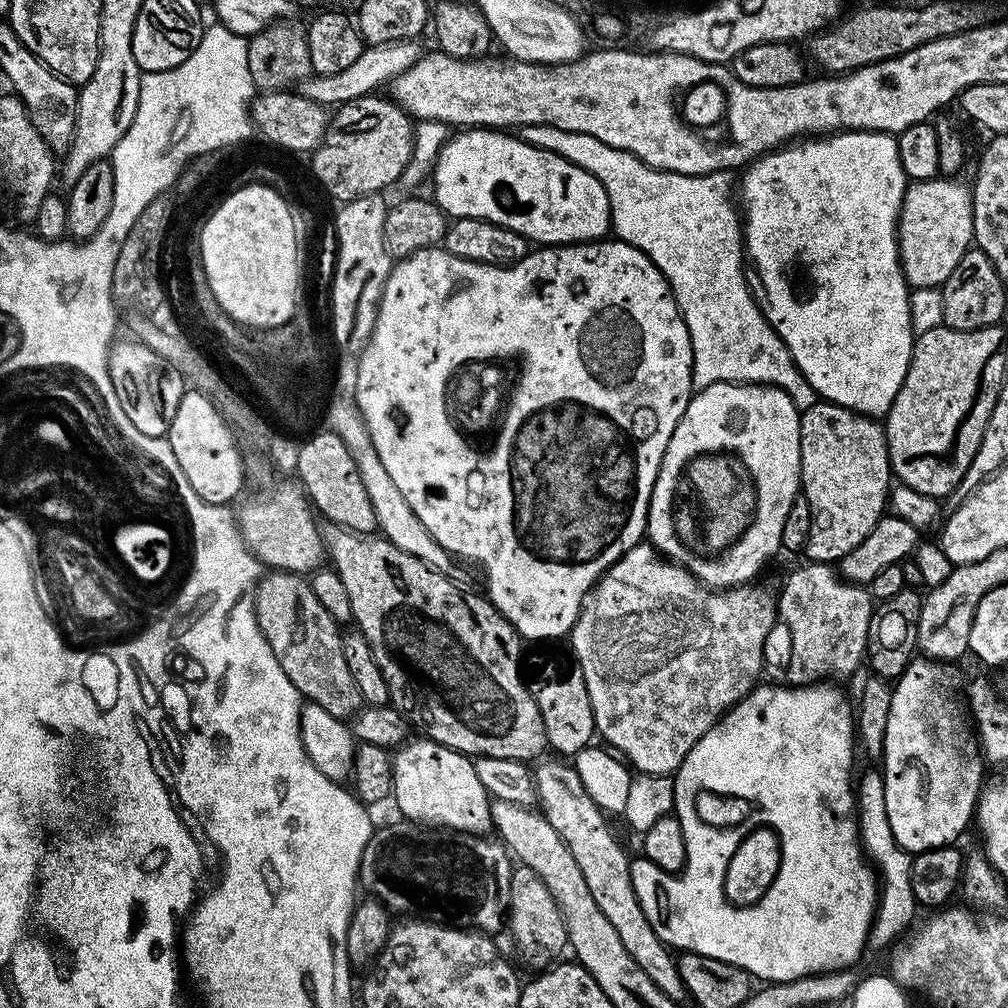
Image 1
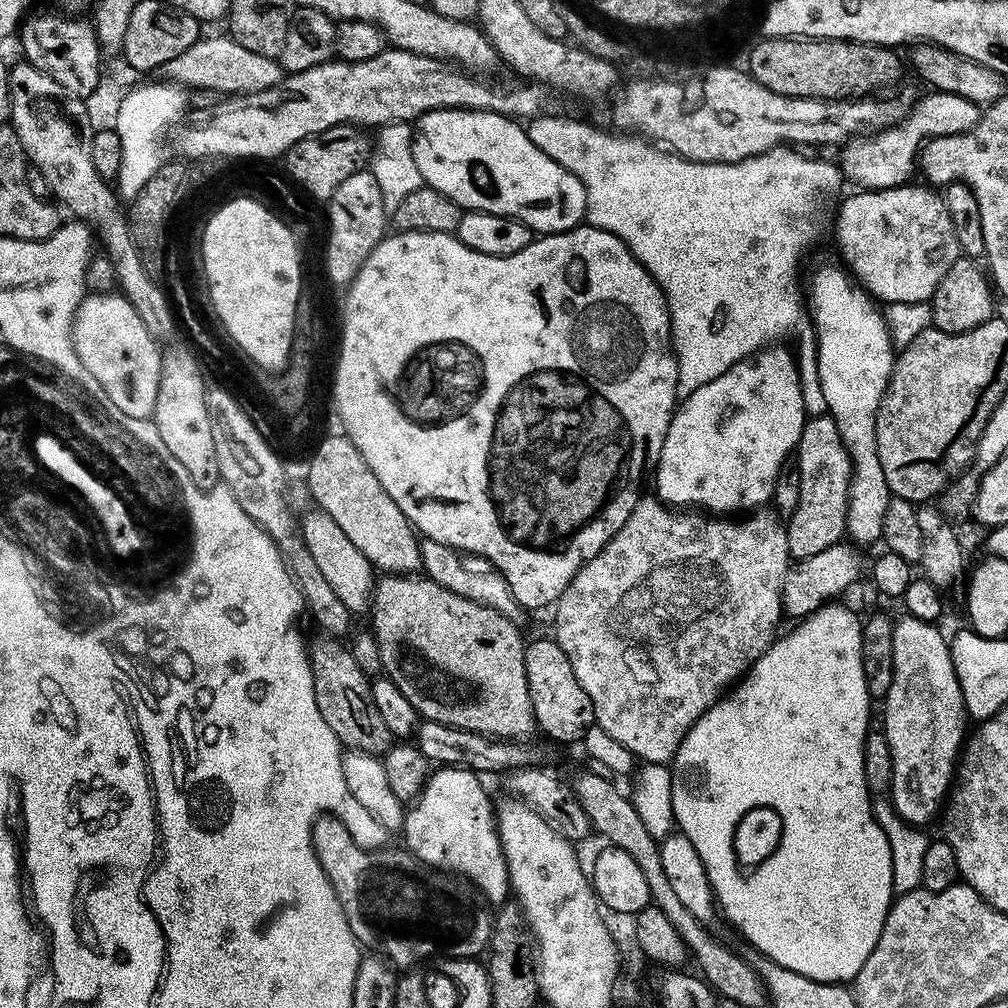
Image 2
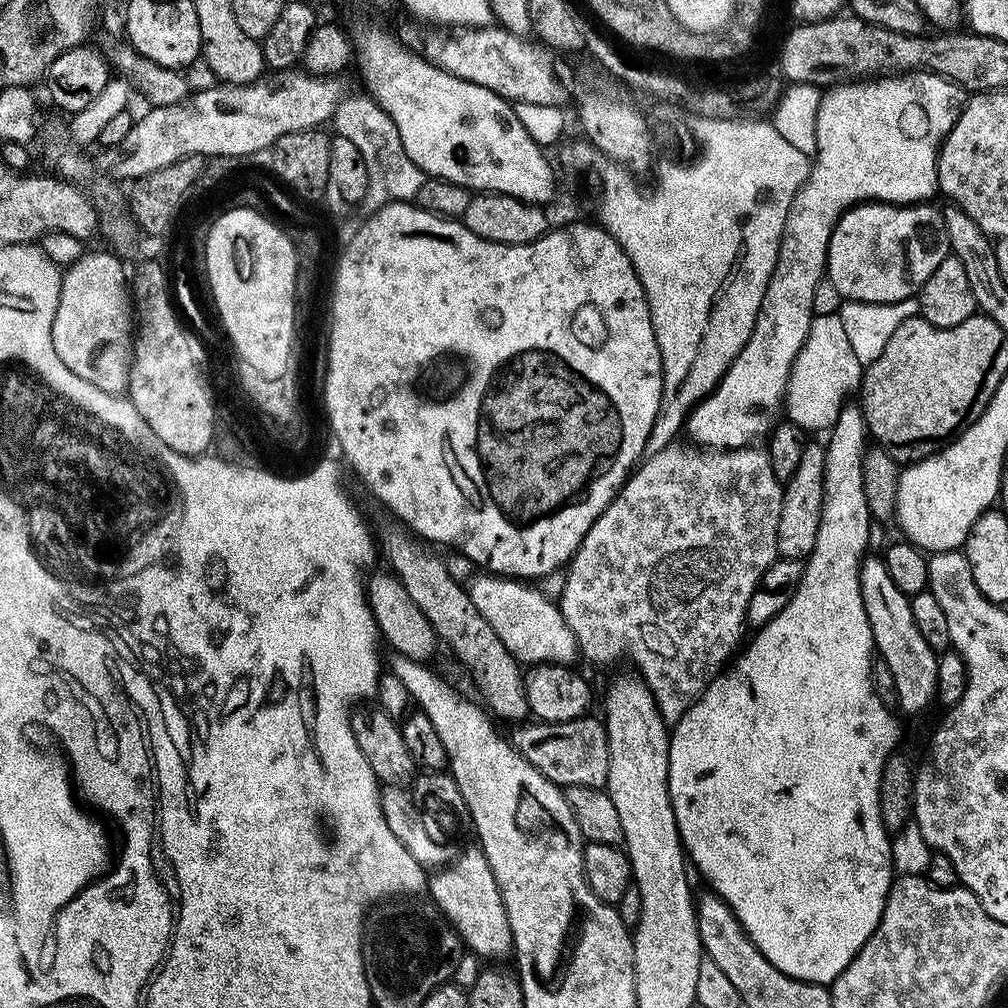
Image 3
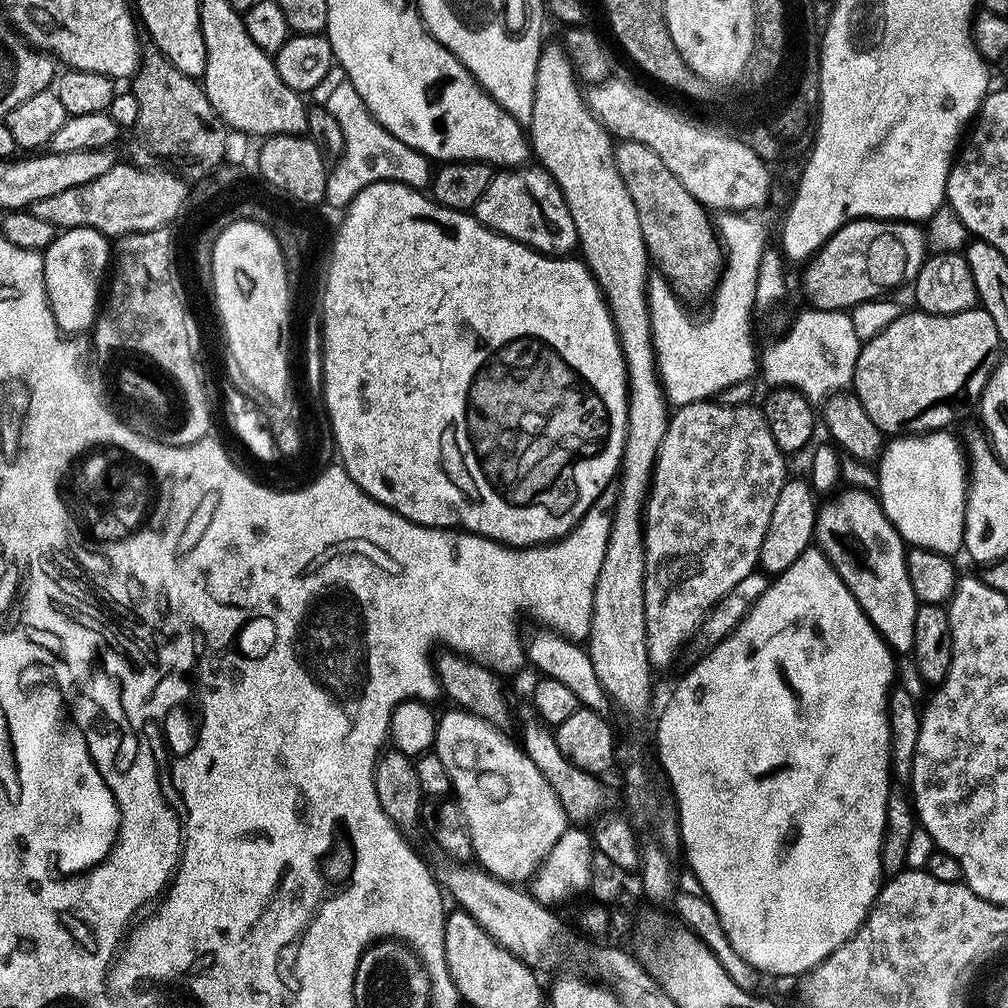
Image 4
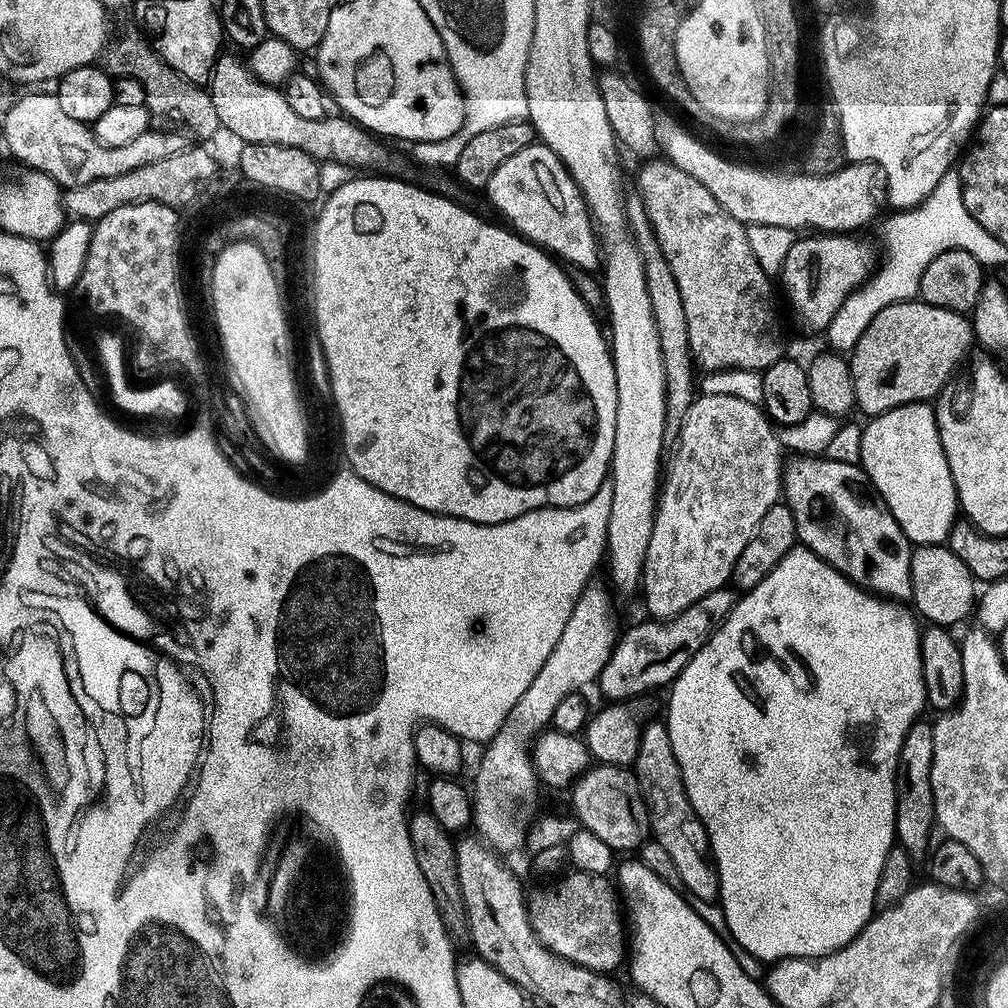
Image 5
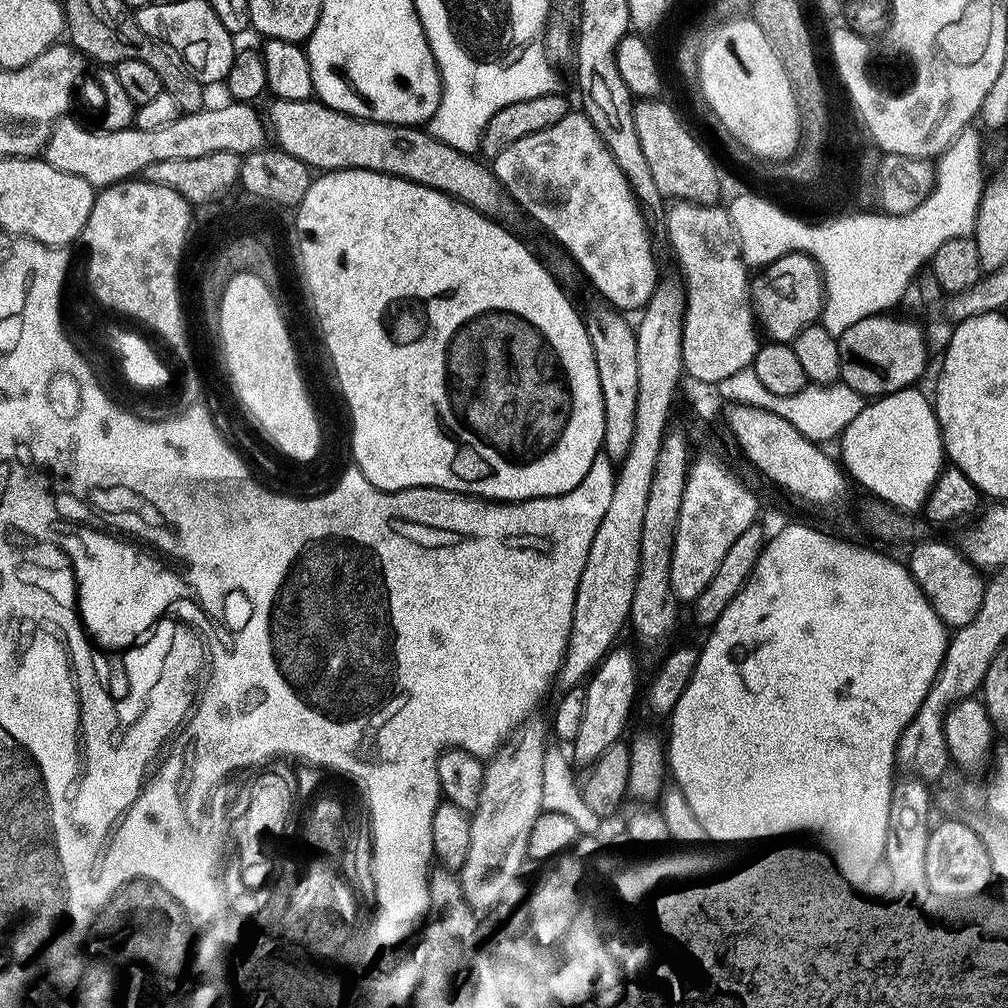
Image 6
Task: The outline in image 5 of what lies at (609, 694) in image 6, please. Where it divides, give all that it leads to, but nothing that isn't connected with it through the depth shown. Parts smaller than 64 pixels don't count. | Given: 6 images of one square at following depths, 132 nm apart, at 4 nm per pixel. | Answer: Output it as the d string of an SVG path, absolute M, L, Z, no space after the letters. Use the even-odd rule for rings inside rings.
M725 586L706 594L706 598L698 598L694 606L674 618L644 618L641 624L636 624L625 632L623 629L598 677L600 692L606 698L604 700L619 702L625 698L635 698L645 690L654 690L650 688L671 685L678 678L678 674L682 674L690 658L694 658L694 654L698 654L698 650L702 650L702 646L712 637L718 621L723 622L731 614L737 599L737 593L731 587Z

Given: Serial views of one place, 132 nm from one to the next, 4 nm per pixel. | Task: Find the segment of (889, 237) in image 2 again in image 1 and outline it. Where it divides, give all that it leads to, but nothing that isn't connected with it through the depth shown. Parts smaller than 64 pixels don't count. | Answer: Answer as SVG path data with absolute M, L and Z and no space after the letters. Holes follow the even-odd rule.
M956 178L918 180L908 185L904 193L904 206L900 210L898 235L900 237L900 264L912 288L940 288L954 274L954 266L962 262L969 248L973 247L972 204L973 193L969 185L959 184Z

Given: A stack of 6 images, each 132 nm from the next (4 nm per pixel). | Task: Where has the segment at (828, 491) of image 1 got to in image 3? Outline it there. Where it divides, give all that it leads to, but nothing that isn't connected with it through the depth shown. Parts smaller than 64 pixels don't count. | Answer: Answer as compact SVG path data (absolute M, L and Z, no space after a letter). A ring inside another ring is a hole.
M809 442L802 450L802 459L798 462L798 470L794 470L794 478L784 484L782 498L782 514L778 514L778 542L776 551L785 560L804 560L814 550L814 542L818 542L818 526L822 522L822 502L824 501L824 467L826 466L825 445Z

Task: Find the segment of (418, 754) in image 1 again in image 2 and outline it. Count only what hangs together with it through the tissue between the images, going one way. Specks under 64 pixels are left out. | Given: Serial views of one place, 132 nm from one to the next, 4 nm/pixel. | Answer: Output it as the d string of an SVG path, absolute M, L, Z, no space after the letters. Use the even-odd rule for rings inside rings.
M437 767L420 789L419 796L415 797L413 804L416 805L405 811L402 837L404 836L405 842L403 841L403 843L406 845L407 851L423 864L430 868L443 870L448 874L455 874L457 877L465 876L465 878L460 878L467 881L477 893L480 891L489 900L489 902L487 901L489 905L499 906L505 903L510 896L508 867L504 851L500 846L500 835L496 833L494 802L488 798L488 792L480 780L483 779L469 767Z

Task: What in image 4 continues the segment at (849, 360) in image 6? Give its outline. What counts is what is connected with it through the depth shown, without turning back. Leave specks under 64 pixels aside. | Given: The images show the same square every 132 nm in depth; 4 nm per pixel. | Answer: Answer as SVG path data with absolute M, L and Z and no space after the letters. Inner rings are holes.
M979 306L954 314L930 314L919 310L901 311L884 330L860 345L857 364L850 385L851 391L862 402L862 410L870 414L870 422L878 426L885 437L923 434L947 429L956 420L964 404L979 401L992 371L992 351L1000 344L994 318Z

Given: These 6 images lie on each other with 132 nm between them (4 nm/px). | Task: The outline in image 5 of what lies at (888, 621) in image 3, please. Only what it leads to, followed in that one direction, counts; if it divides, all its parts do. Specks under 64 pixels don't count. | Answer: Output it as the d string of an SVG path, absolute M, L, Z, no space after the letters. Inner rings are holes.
M823 455L792 458L787 461L782 473L782 496L794 514L799 543L825 560L831 568L841 572L847 580L853 580L859 588L865 588L866 591L893 602L911 601L910 558L913 545L896 519L888 513L883 500L874 494L868 476L859 463L824 459L828 458Z

